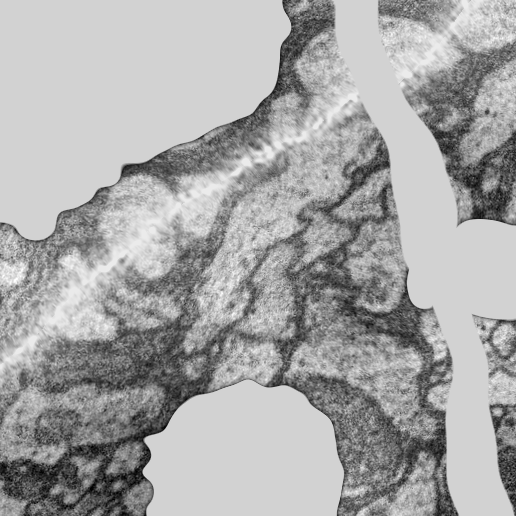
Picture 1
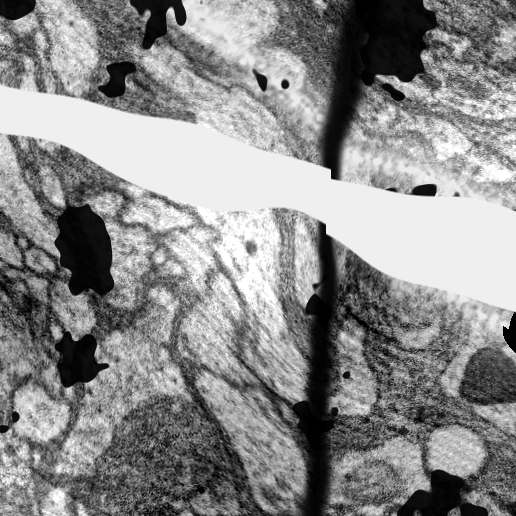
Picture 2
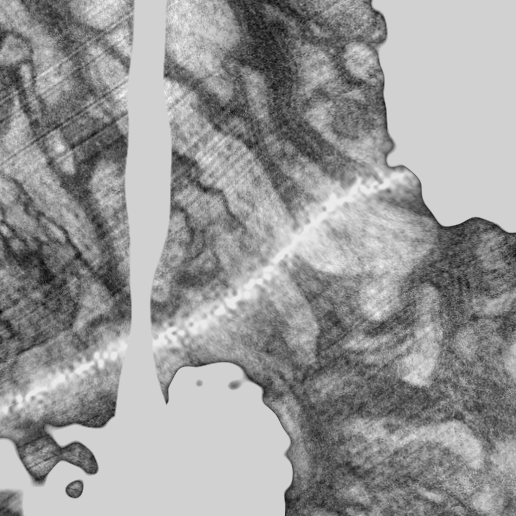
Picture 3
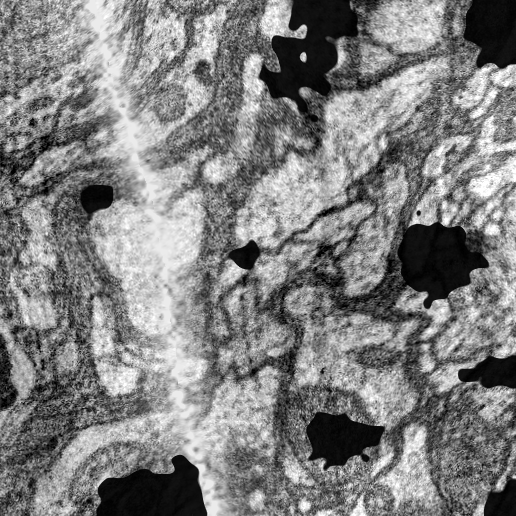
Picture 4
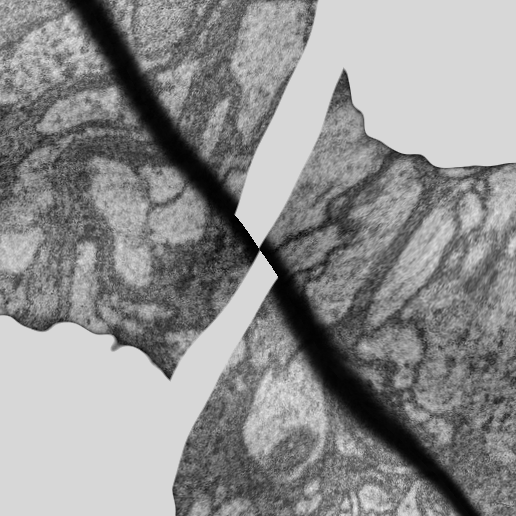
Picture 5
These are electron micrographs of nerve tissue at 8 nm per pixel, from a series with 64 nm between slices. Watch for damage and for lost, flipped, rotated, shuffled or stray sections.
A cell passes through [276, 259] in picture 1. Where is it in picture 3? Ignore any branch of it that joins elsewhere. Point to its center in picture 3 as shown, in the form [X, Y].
[234, 345]

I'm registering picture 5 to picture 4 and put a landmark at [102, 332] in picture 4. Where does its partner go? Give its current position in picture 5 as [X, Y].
[92, 277]

